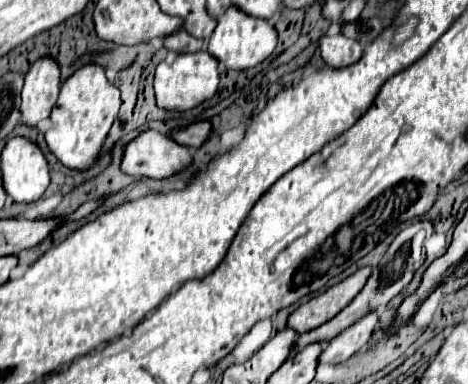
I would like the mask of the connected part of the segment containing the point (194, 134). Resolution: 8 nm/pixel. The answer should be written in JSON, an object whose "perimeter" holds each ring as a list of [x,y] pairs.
{"perimeter":[[[196,121],[196,123],[190,123],[190,125],[182,127],[182,129],[174,129],[170,133],[170,137],[180,145],[196,149],[206,141],[208,133],[210,133],[210,123],[208,121]]]}

